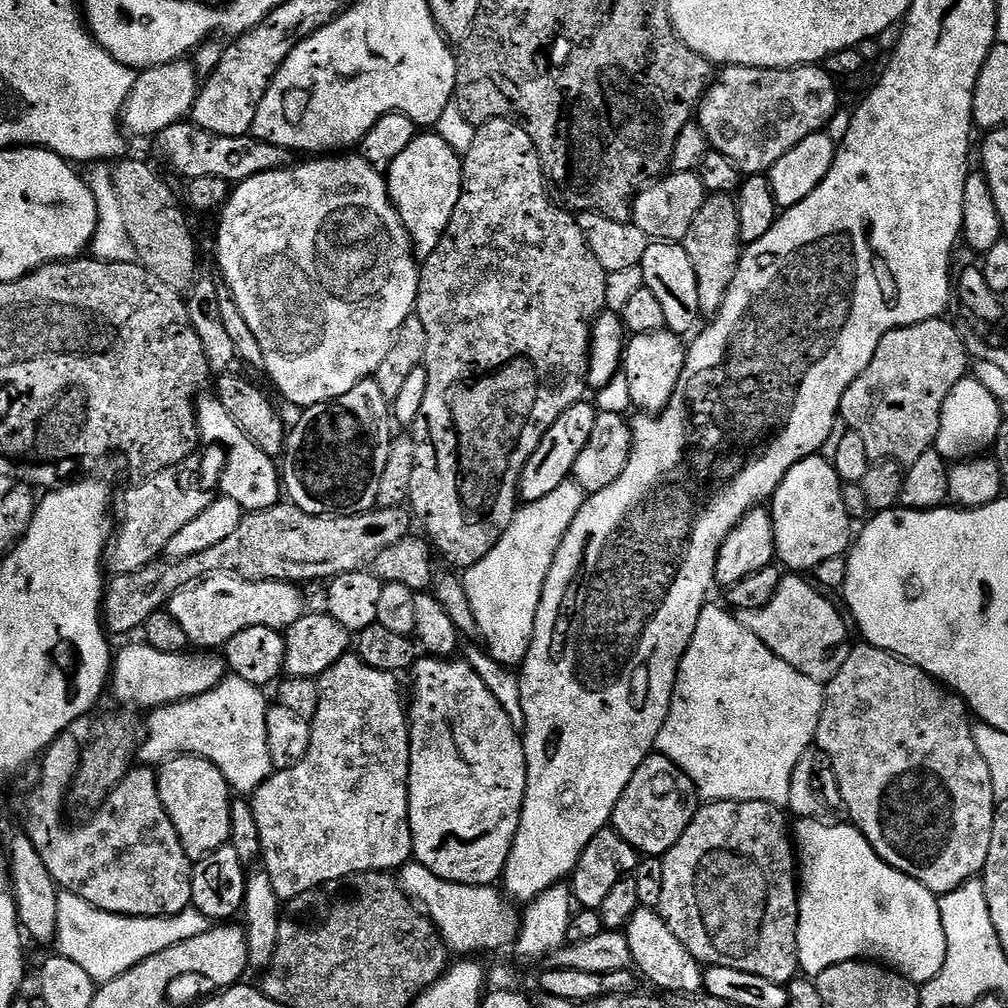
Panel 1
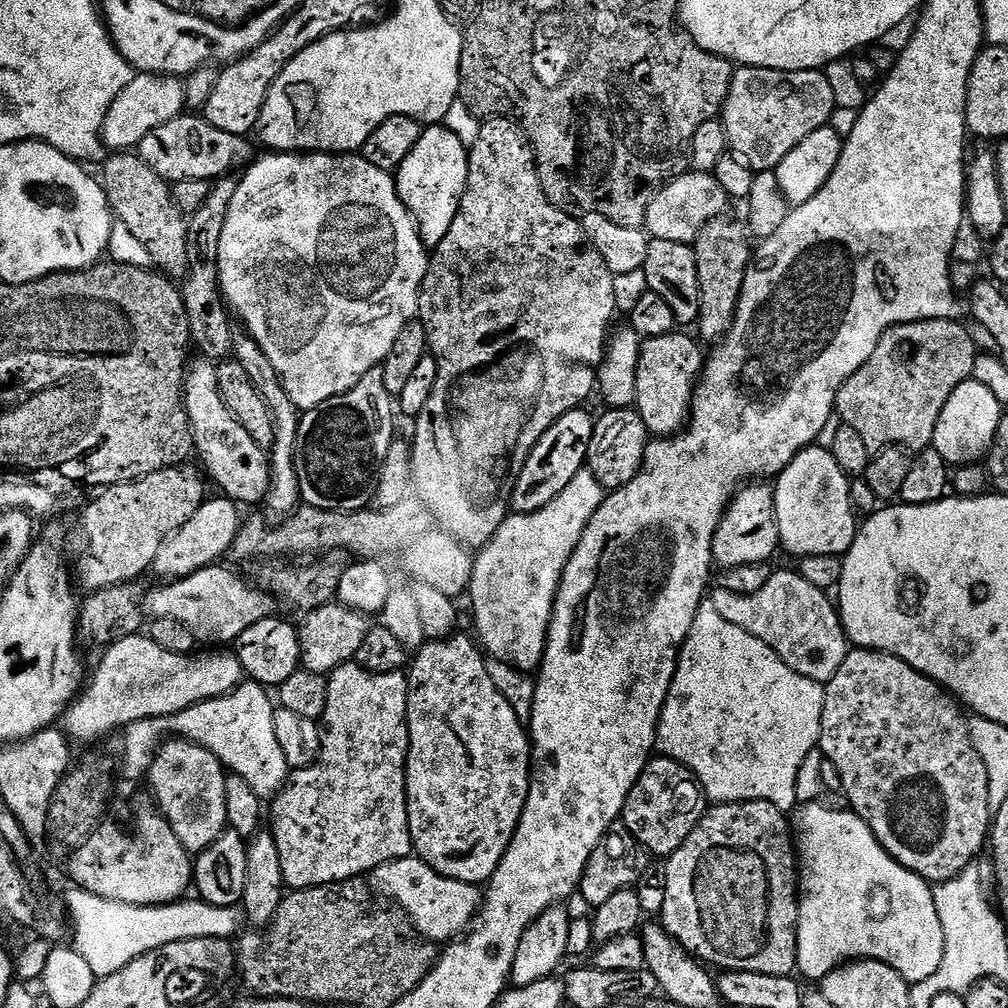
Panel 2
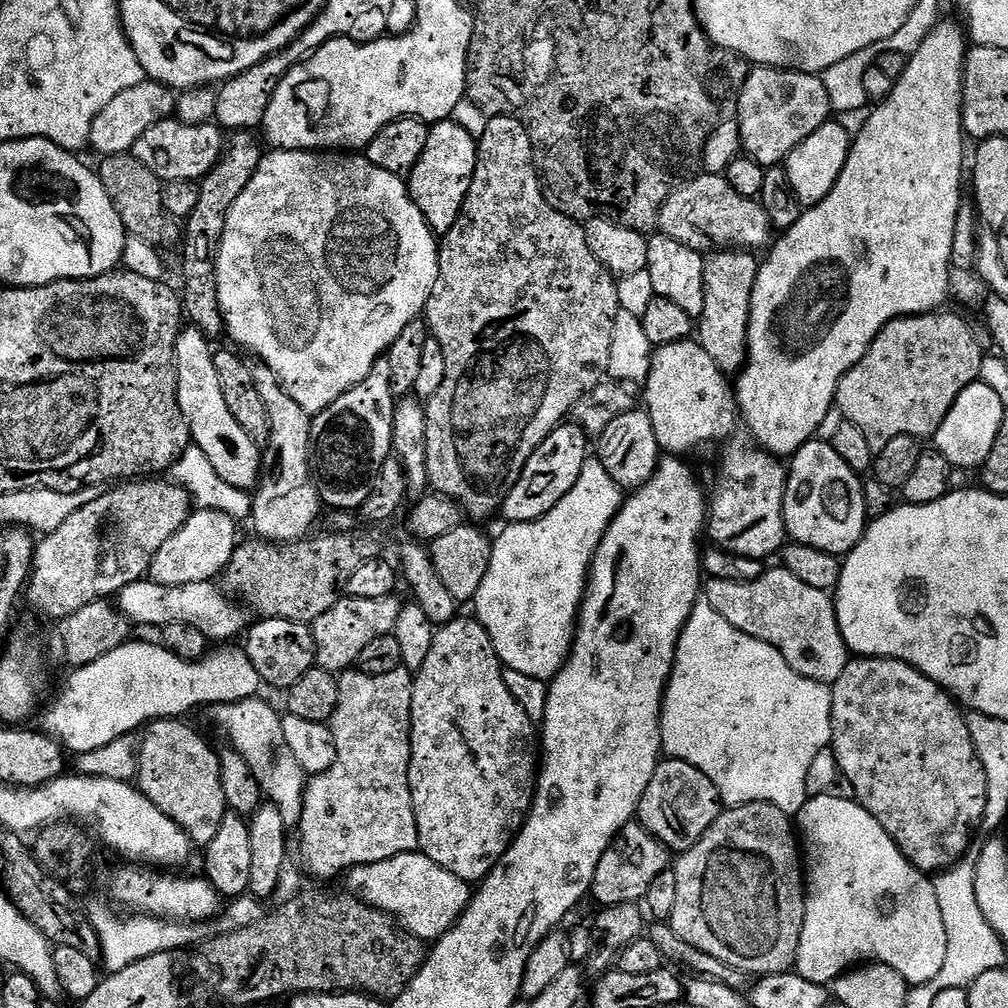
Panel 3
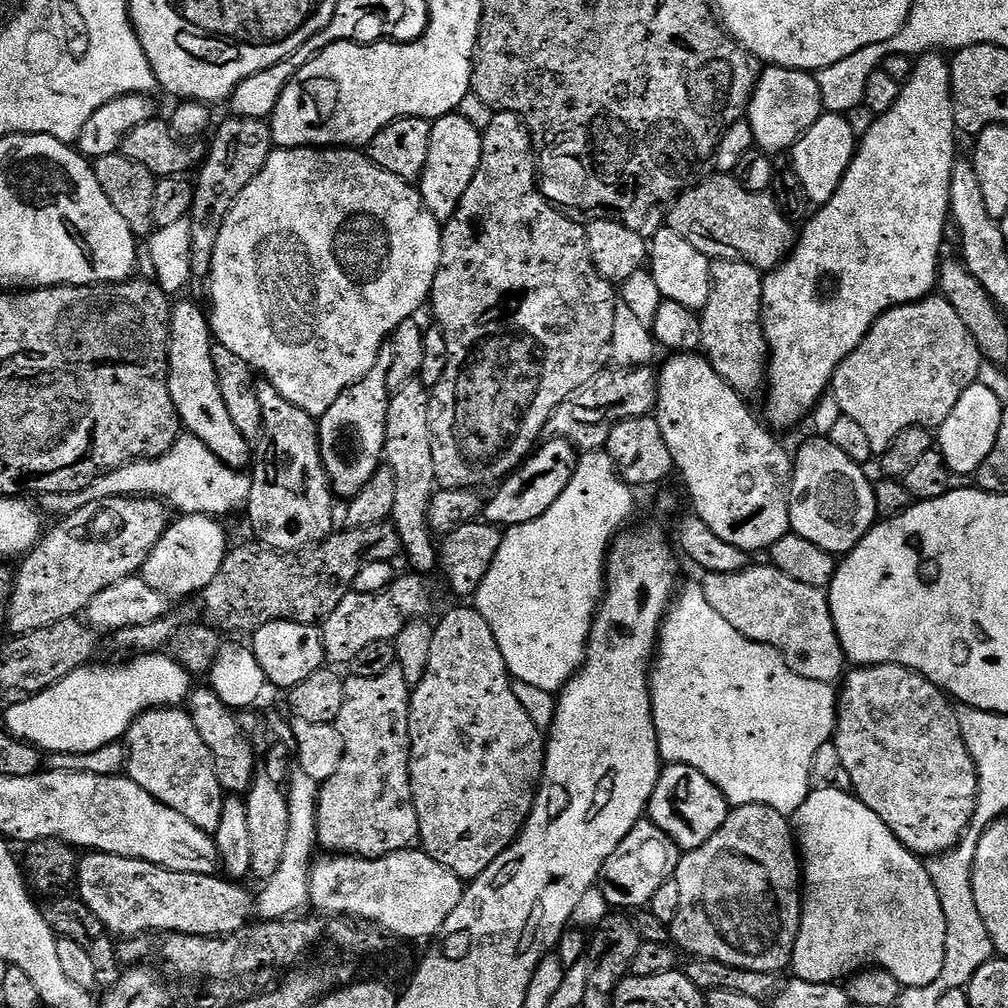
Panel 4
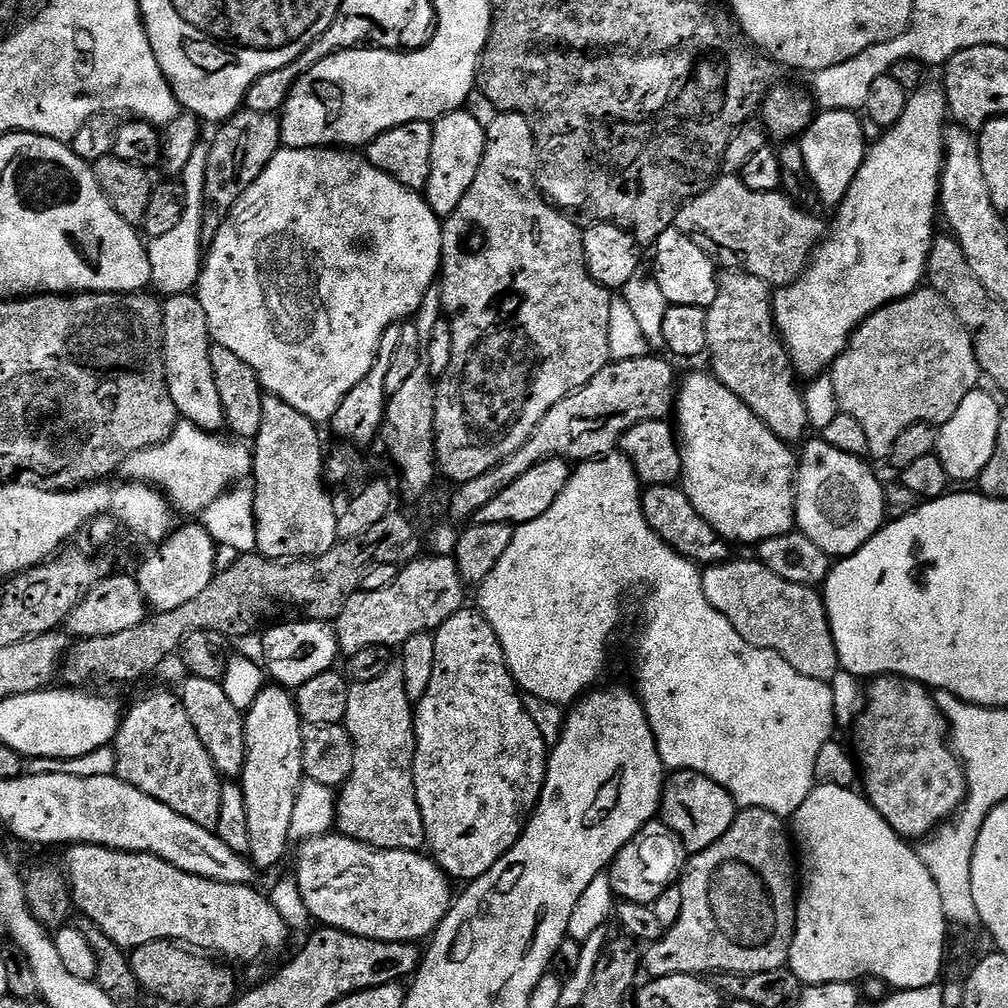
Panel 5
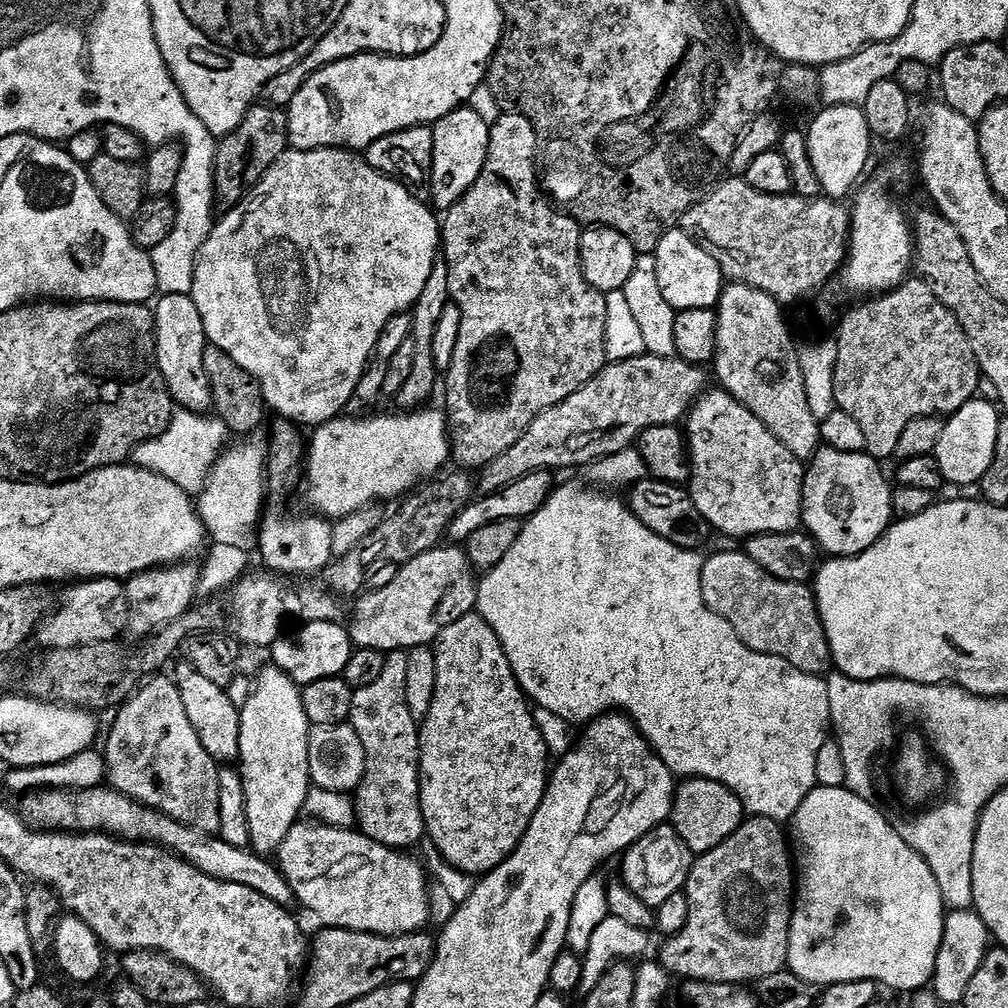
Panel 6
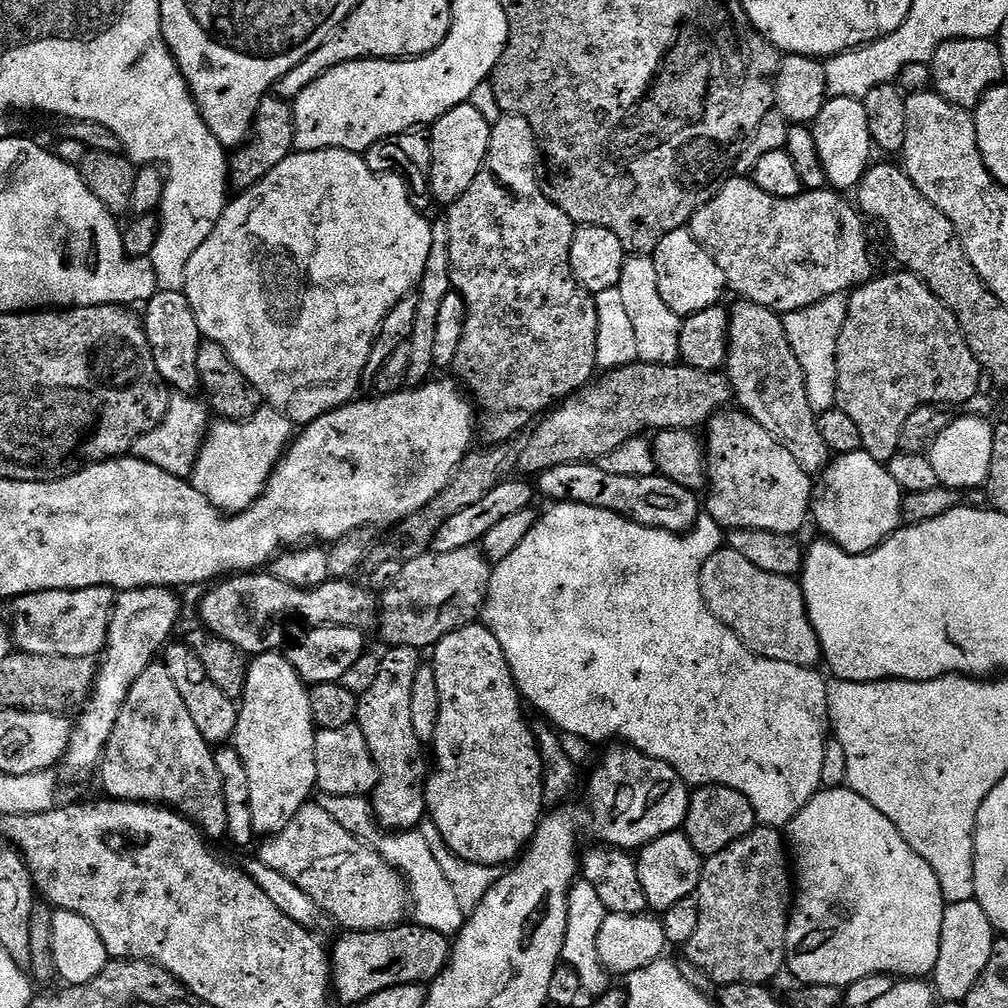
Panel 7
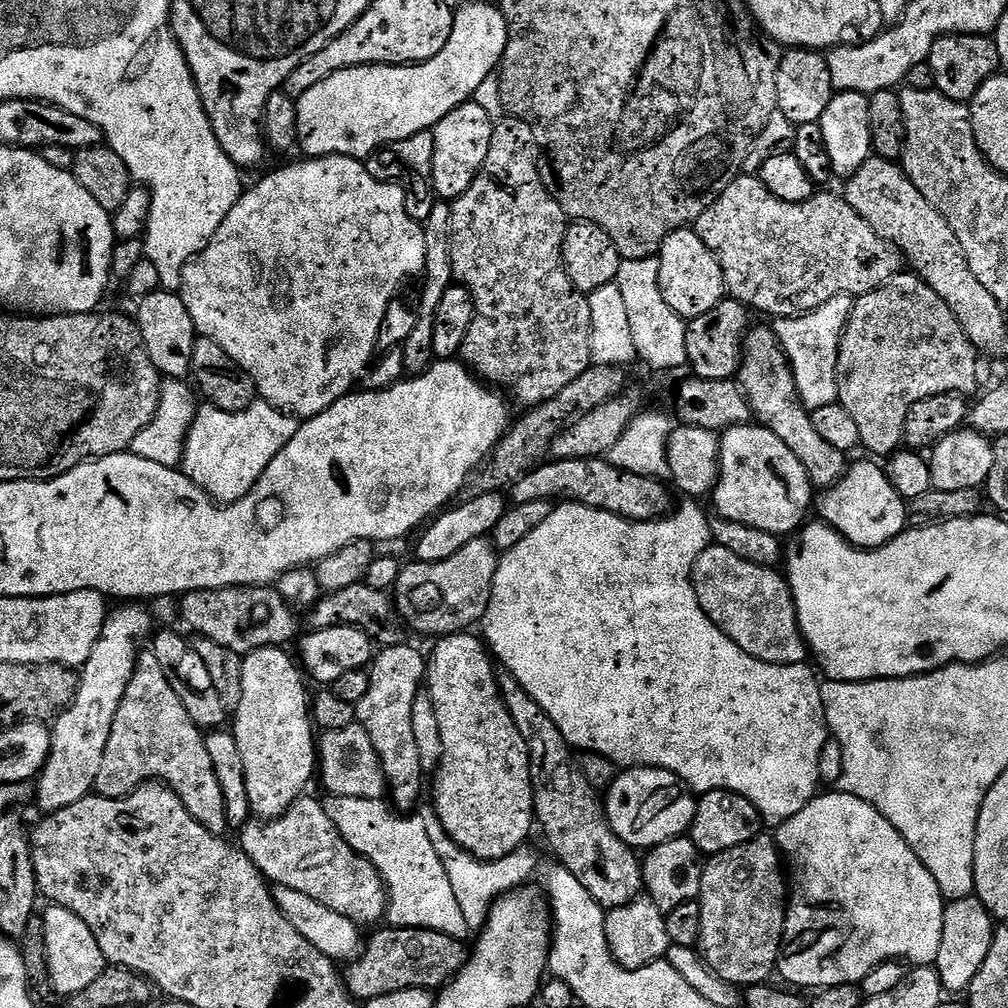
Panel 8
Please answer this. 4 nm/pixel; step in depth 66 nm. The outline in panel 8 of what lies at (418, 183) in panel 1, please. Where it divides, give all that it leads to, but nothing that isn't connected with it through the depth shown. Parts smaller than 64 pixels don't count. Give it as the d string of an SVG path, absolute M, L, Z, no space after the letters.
M469 102L450 110L442 122L431 129L434 138L434 162L432 163L432 188L441 201L451 202L466 194L486 162L486 150L490 150L490 138L494 121L482 106Z

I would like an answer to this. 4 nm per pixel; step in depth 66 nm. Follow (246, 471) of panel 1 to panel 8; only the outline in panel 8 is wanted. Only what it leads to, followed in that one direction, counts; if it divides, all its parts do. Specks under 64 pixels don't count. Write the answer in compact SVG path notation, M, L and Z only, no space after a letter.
M172 290L149 292L139 301L140 309L134 312L136 325L140 327L142 342L150 354L150 362L159 370L161 377L183 380L191 373L194 346L198 333L186 310L186 302Z

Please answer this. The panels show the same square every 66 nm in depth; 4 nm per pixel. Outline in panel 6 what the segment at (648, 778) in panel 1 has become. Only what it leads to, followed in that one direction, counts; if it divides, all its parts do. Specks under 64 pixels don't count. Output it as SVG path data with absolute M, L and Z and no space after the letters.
M697 776L679 781L670 823L692 853L703 854L714 850L726 842L726 838L730 838L730 834L734 834L734 830L738 830L745 819L743 802L726 786Z

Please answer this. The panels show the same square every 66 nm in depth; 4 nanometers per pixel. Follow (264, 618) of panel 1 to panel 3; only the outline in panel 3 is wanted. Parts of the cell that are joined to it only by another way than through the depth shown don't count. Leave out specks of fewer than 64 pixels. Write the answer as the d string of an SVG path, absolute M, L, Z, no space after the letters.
M145 578L118 593L118 607L120 613L136 626L145 624L148 628L163 630L174 622L186 622L186 626L202 630L210 642L232 642L240 631L241 635L249 627L250 620L244 617L245 609L223 587L216 586L210 580L194 582L190 586L162 586Z

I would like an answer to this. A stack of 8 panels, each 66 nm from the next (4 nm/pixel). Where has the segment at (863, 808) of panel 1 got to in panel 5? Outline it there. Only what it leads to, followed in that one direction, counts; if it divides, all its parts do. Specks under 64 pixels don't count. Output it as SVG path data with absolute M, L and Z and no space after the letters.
M877 676L869 684L872 685L869 688L867 685L866 699L862 704L862 711L854 721L854 729L856 728L854 756L858 761L859 771L862 773L862 784L864 780L862 792L868 803L874 806L874 810L878 810L878 814L882 814L882 818L886 818L888 825L898 835L903 836L909 842L916 842L935 832L944 821L952 819L960 811L960 806L963 804L965 796L968 795L968 779L964 777L964 765L961 764L959 755L957 755L950 743L948 719L944 717L944 712L940 708L937 697L929 689L919 684L917 680L906 680L903 676Z

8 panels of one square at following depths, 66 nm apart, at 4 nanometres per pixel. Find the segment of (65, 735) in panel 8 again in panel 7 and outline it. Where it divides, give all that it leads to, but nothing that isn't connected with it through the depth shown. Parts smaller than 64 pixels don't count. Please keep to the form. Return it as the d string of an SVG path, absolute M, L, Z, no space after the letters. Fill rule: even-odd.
M135 588L117 595L110 618L108 642L104 645L102 663L96 670L96 681L87 704L75 717L68 737L68 749L62 761L72 776L88 776L97 771L104 758L104 747L110 742L114 722L138 678L161 655L172 631L180 620L180 600L170 588ZM104 660L104 664L103 664ZM81 715L81 716L80 716ZM80 716L80 717L79 717Z

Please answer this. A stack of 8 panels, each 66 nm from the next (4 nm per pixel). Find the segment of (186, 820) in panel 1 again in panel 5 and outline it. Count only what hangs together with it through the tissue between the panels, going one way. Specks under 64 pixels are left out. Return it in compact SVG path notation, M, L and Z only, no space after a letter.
M175 691L152 692L129 712L127 709L116 732L114 747L115 775L121 780L150 794L150 798L158 798L158 802L170 806L170 810L178 810L182 818L198 822L198 826L213 830L218 826L222 777L214 762L210 762L210 754L206 754L206 746L202 746L186 714L186 706Z

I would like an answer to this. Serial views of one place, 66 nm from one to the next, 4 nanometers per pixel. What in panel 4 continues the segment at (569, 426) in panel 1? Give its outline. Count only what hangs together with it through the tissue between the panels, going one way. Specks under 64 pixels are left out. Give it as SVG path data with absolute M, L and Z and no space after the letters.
M547 440L549 441L546 444L541 443L532 455L491 493L492 497L487 497L482 513L487 523L497 526L522 526L526 522L540 520L542 514L546 514L550 506L554 506L558 498L564 495L564 491L571 488L578 449L569 440Z

